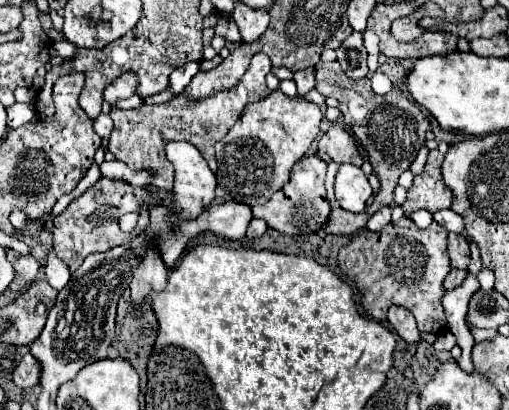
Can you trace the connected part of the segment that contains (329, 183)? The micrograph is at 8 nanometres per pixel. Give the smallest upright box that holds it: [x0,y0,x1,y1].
[325,161,337,207]

